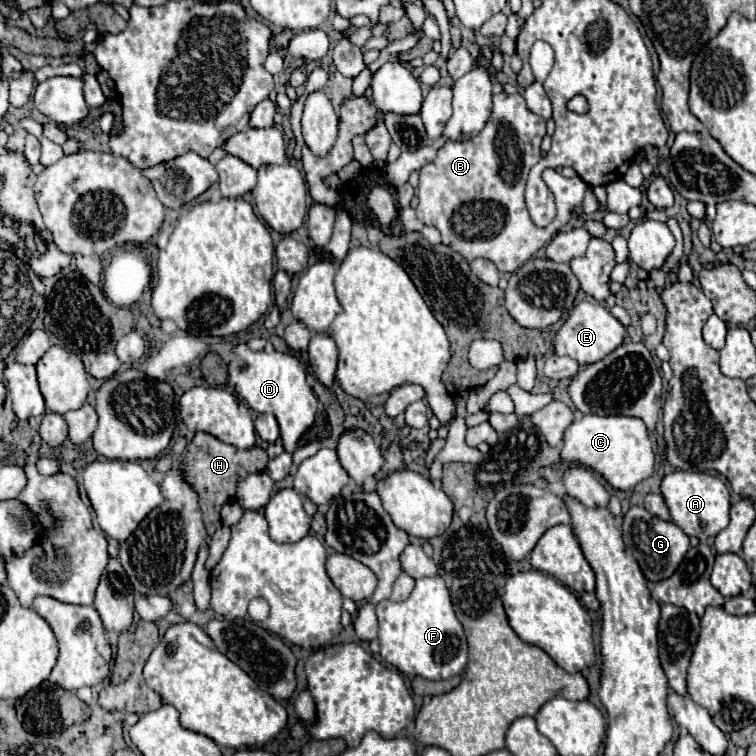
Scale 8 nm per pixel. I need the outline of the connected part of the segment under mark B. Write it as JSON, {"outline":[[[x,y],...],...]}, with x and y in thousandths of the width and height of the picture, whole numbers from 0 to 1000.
{"outline":[[[656,124],[651,153],[632,180],[587,188],[577,209],[556,222],[553,291],[579,302],[585,323],[608,333],[619,347],[643,341],[651,344],[661,360],[677,362],[757,288],[778,249],[767,233],[749,235],[738,225],[721,225],[718,238],[733,257],[738,283],[722,302],[704,296],[693,265],[693,243],[701,222],[717,209],[714,188],[720,180],[722,159],[698,146],[690,124]]]}

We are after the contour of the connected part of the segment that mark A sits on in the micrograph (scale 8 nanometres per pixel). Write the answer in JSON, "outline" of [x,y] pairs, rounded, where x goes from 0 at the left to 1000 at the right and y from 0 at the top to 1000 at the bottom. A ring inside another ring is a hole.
{"outline":[[[894,622],[878,630],[876,635],[876,656],[886,675],[889,688],[910,706],[934,717],[939,709],[947,709],[963,696],[966,688],[966,651],[960,640],[931,624],[905,624]]]}

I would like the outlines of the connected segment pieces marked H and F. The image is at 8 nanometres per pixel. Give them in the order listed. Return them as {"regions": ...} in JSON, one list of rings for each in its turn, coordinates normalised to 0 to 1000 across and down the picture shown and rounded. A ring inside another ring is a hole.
{"regions":[[[[259,571],[254,585],[249,587],[246,601],[238,608],[238,627],[262,651],[265,675],[267,675],[272,696],[288,698],[291,696],[291,675],[299,664],[312,659],[315,638],[323,635],[323,630],[347,624],[352,619],[352,614],[354,614],[354,601],[344,590],[317,595],[317,593],[310,593],[304,587],[291,585],[280,574]]],[[[582,762],[553,765],[550,775],[534,796],[505,794],[497,799],[503,823],[503,868],[537,894],[561,894],[566,899],[587,899],[611,892],[619,876],[619,852],[606,823],[595,783]]]]}

